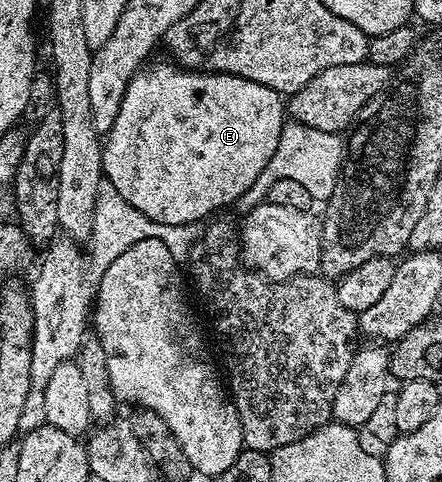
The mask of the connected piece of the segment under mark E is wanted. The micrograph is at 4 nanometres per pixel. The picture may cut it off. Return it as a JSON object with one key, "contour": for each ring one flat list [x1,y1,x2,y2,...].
{"contour":[[170,60,153,62,143,65,124,92,124,100,120,104,116,124,112,124,110,133,104,138,102,172,105,181,110,182,112,188,116,188,116,192,120,192,120,196,124,196,124,200,128,200,128,204,132,204,132,208,136,208,136,212,144,212,144,216,169,226,198,224,201,223,201,218,207,217,206,219,209,219,214,216,209,216,209,214,214,214,217,210,224,209,225,206,227,208,233,207,234,201,240,196,244,196,244,192,248,192,248,188,252,188,256,176,260,176,260,172,264,172,264,164,268,164,268,160,272,160,272,152,276,152,276,144,280,144,284,125,284,98,272,88,261,86,252,80,244,80,240,76,176,68,175,63]]}

